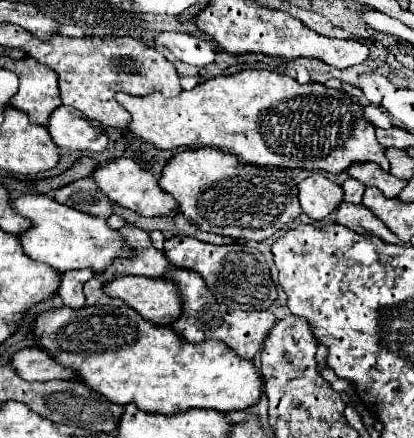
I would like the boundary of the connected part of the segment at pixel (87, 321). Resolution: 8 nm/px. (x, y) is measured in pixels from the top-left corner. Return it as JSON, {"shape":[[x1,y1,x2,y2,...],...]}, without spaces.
{"shape":[[92,305,80,309,52,307,36,317,32,333,38,333,40,349,50,353,62,367,68,367,80,375,80,383,86,383,86,387,92,387,92,391,100,391,118,405,134,403,142,411,170,415,194,407,214,411,246,409,260,399,260,379,254,373,252,361,238,357,222,341,204,341,196,345,188,343,170,327,154,325,126,305]]}

